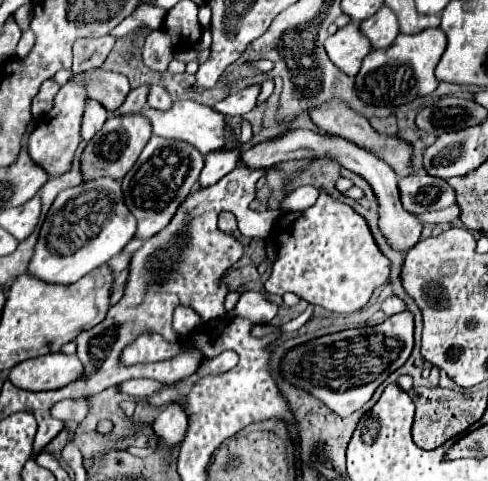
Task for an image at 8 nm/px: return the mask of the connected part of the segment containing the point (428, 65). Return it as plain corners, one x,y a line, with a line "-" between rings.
425,29
415,35
399,33
393,41
393,47
387,47
385,51
371,51
363,59
363,67
357,73
357,93
365,103
381,105
381,107
397,107
407,101
413,101
415,97
425,97
433,93
439,85
435,77
435,67
447,47
445,33
437,29

